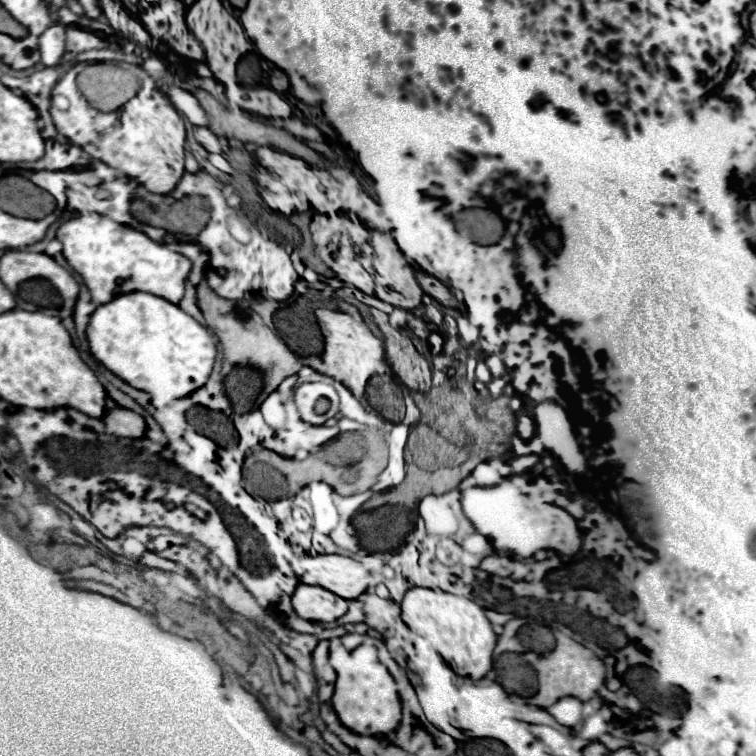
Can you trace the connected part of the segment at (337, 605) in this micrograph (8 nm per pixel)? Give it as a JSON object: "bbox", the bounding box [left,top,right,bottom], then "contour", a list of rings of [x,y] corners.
{"bbox":[293,584,347,622],"contour":[[[299,584],[293,594],[295,612],[311,622],[335,622],[347,612],[347,600],[321,588]]]}

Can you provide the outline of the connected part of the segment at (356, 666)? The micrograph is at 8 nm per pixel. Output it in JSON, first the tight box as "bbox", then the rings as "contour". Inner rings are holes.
{"bbox":[333,644,401,736],"contour":[[[361,644],[351,652],[341,652],[339,660],[335,662],[335,670],[337,670],[337,680],[335,680],[333,708],[343,726],[363,736],[383,736],[399,726],[401,700],[397,684],[389,674],[387,666],[379,662],[377,650],[373,646]]]}

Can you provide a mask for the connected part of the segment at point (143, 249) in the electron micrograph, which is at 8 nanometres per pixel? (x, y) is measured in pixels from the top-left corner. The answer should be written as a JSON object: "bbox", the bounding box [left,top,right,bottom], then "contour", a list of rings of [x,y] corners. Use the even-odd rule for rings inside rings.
{"bbox":[57,213,191,304],"contour":[[[79,213],[77,218],[59,226],[57,238],[63,244],[65,260],[77,274],[81,274],[95,304],[105,304],[119,294],[135,290],[161,296],[173,304],[179,304],[183,298],[191,260],[153,242],[147,234],[131,226],[117,224],[105,216]]]}

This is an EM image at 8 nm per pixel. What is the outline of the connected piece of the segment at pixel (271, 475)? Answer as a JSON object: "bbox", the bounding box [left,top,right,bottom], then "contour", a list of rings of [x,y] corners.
{"bbox":[243,430,389,500],"contour":[[[369,430],[339,434],[337,438],[327,442],[319,452],[309,454],[301,462],[295,458],[283,458],[277,452],[265,448],[255,448],[253,452],[247,454],[243,464],[243,488],[255,498],[259,496],[265,500],[275,500],[275,498],[295,496],[309,482],[323,480],[331,484],[335,492],[339,492],[341,496],[351,496],[357,492],[365,492],[375,484],[377,476],[387,466],[387,456],[389,452],[385,438]]]}

